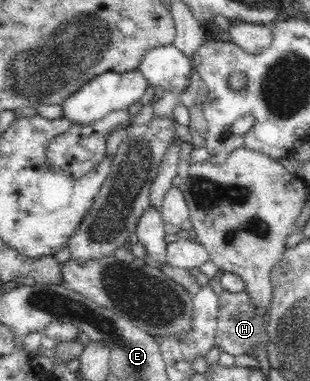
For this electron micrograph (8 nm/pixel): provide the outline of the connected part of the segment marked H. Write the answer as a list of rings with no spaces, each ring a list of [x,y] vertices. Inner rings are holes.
[[[223,291],[218,296],[218,319],[215,331],[214,345],[230,355],[252,355],[258,361],[262,355],[266,359],[266,348],[269,344],[268,318],[270,312],[263,311],[261,307],[255,307],[251,303],[249,295],[245,291],[230,293]]]

